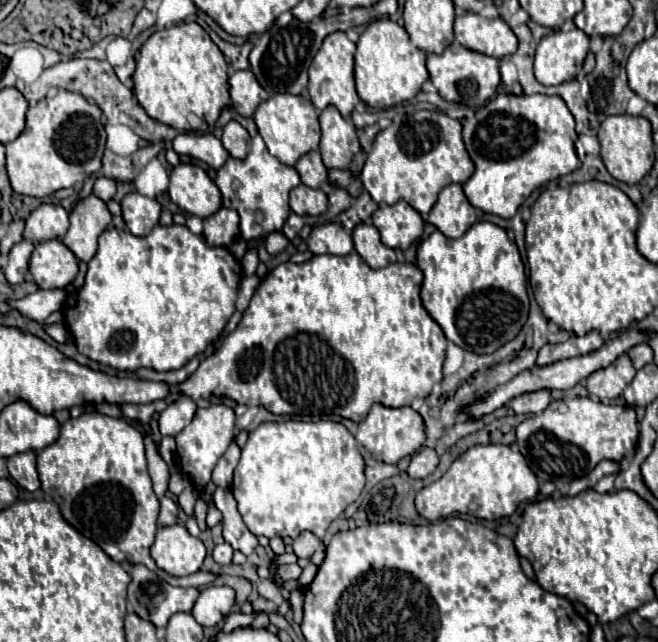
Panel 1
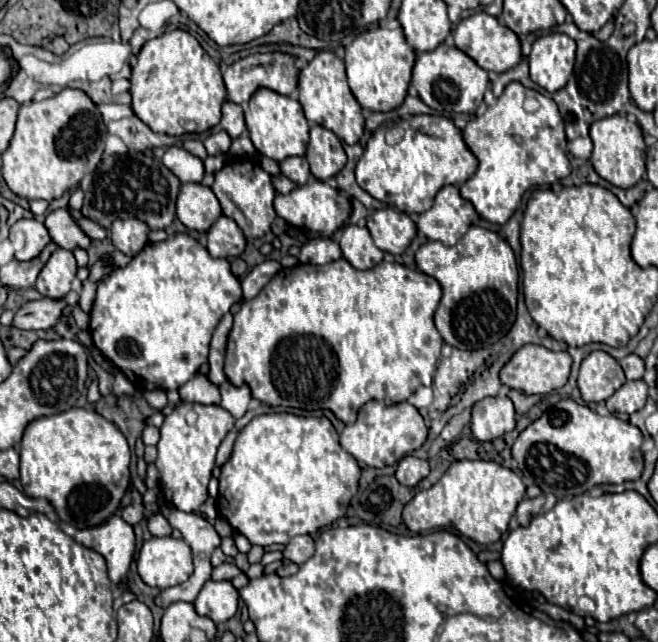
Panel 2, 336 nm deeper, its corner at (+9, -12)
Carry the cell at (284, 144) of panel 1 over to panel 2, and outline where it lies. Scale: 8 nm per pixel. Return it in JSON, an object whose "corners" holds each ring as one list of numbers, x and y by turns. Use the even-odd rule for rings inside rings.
{"corners":[[260,88,252,94,244,116,246,116,250,140,260,154,276,162,282,162,288,156,304,156,308,144,308,120,304,118,304,110,298,100,290,96,282,96,268,88]]}

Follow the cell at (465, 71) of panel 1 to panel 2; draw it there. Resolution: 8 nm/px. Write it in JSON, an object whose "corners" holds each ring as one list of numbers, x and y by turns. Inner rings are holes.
{"corners":[[440,44,432,52,416,56,412,68,412,86,426,106,438,112,474,112,482,104,484,90,488,88,488,72,482,70,470,56,466,56,456,46]]}

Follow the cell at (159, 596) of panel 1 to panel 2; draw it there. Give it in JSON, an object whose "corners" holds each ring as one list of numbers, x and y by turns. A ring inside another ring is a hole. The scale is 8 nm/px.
{"corners":[[164,504,162,508,160,508,160,512,164,514,164,518,170,522,170,526,173,529,180,530,182,532,182,538,186,540,186,544,192,548,192,558,194,558,194,572,192,572,192,576,186,580,186,582,182,582,182,584,178,584,178,586,172,586,172,588,166,588,166,590,162,590,160,594,158,594,158,598,156,598,156,604,158,606,162,606,162,608,166,608,166,606,170,606,172,602,178,602,178,600,184,600,184,602,194,602,196,600,196,596,198,596,198,592,202,590,202,586,210,580,210,574,212,574,212,564,210,564,210,556,212,556,212,552,214,552,214,548,216,546,220,546,220,536,218,536,218,532,214,530,214,526,202,516,202,514,198,514,198,512,182,512,182,510,178,510,178,508,174,508,172,504]]}

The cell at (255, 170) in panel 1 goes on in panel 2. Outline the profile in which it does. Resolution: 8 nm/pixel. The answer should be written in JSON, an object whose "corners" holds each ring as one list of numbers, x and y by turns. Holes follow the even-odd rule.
{"corners":[[230,162,230,164,226,164,216,174,212,190,222,204,224,216,236,220,236,224,242,228,242,232,248,240,260,238,270,230,270,224,276,218,276,212,272,208,272,200,276,196,276,190,270,182,270,174,264,172,260,168,260,164,256,164,256,162]]}

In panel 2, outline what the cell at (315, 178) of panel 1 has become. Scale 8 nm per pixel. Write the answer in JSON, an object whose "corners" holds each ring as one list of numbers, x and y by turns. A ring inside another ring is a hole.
{"corners":[[292,156,280,162,280,172,290,178,296,184,306,184,308,176,310,176,310,168,308,168,308,160,304,156]]}

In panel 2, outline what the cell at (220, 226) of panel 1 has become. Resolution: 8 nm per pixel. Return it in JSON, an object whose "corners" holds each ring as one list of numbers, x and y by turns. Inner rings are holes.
{"corners":[[220,216,208,230,208,252,218,258,236,258,246,248,246,238,238,224,228,216]]}

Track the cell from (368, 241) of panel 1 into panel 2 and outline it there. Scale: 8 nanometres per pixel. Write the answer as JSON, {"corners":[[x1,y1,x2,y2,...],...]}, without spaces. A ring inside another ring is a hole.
{"corners":[[348,224,342,230,342,236,338,240,342,248,342,256,358,270,368,270,382,262,384,252,374,244,368,228]]}

